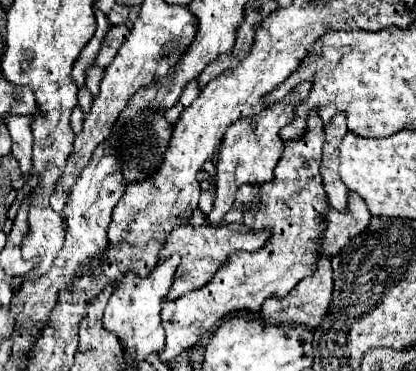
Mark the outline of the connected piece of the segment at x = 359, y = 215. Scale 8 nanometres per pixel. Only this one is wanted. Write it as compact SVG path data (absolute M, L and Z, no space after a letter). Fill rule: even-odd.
M349 190L347 210L339 212L339 210L329 208L325 212L325 218L321 218L327 222L325 234L321 234L321 238L323 238L321 254L327 254L327 256L337 254L345 246L345 242L349 242L361 230L365 230L365 226L369 224L369 218L371 218L371 214L365 206L365 200L357 192Z

